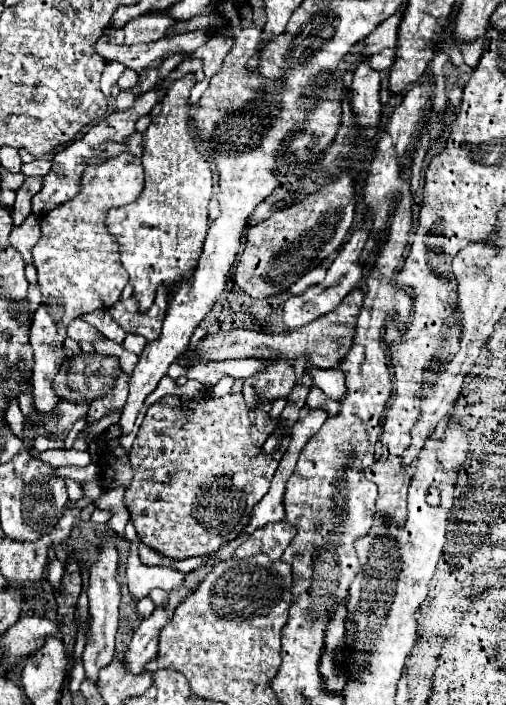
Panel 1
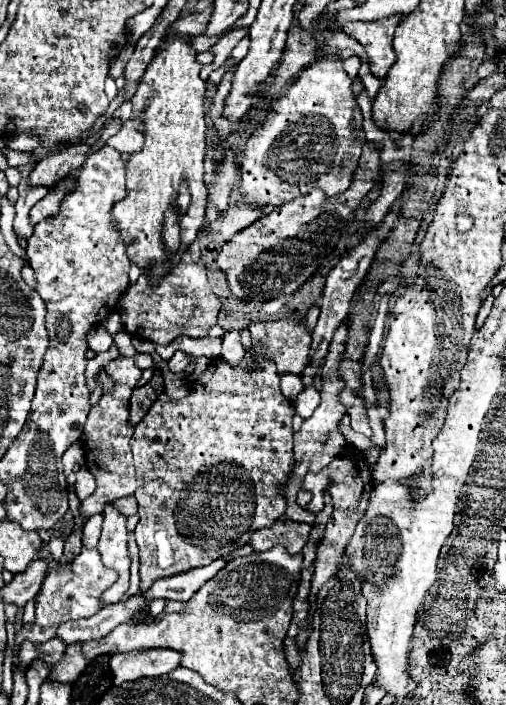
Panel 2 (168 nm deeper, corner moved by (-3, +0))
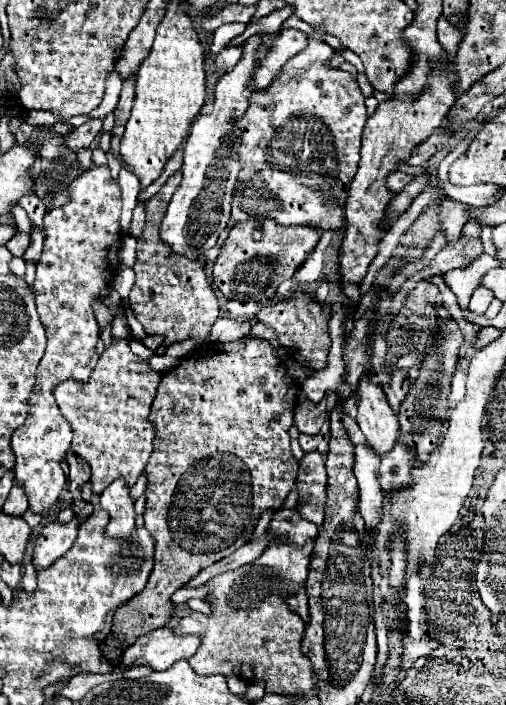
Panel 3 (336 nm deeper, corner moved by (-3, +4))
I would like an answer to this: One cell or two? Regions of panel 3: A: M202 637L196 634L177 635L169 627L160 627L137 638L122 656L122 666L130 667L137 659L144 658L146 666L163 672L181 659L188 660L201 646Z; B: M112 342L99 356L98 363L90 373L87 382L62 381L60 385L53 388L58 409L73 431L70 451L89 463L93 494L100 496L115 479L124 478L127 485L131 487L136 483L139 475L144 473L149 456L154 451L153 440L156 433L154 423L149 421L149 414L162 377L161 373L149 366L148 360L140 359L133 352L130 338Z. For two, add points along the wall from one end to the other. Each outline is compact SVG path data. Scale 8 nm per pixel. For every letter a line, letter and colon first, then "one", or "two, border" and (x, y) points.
A: one
B: one

